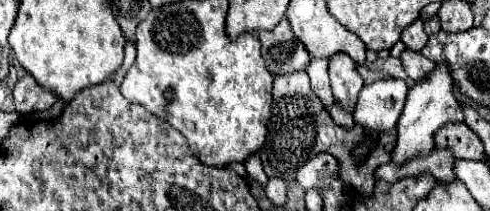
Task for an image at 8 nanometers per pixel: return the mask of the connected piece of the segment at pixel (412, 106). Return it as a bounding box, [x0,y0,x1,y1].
[393,63,464,165]

